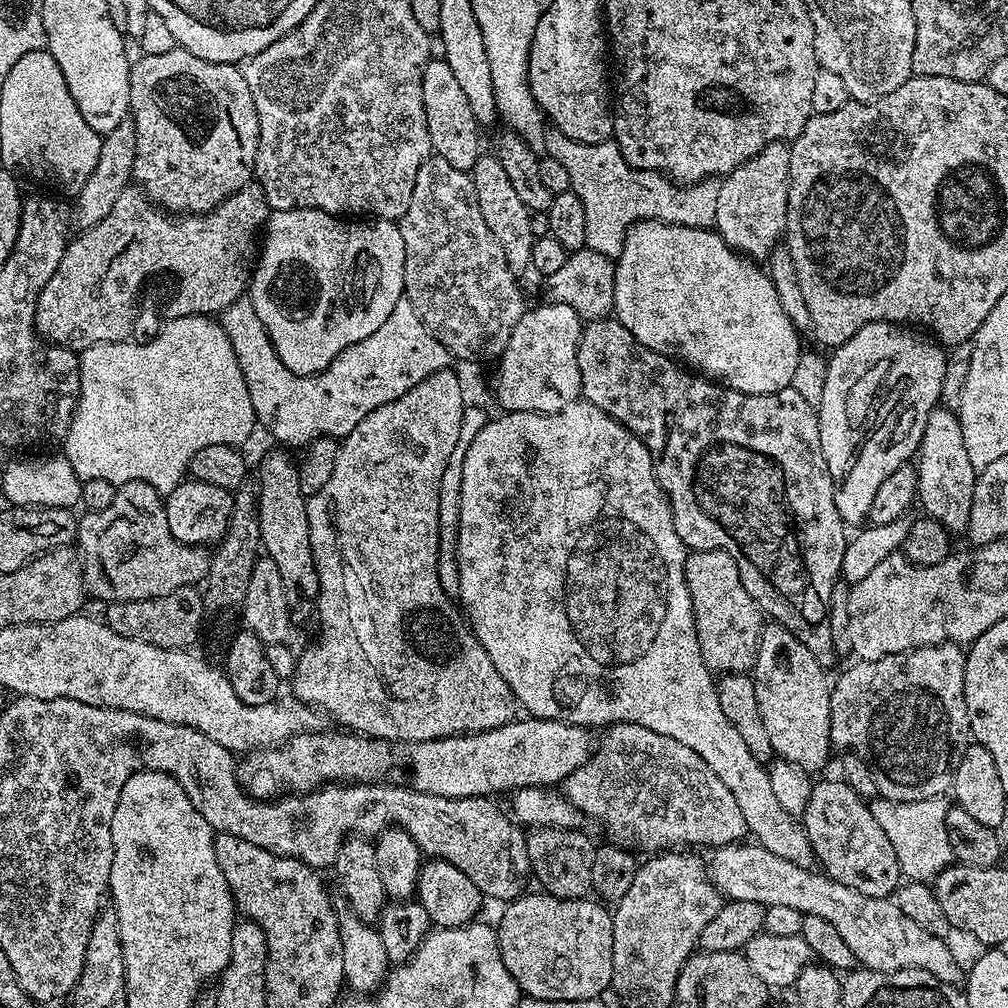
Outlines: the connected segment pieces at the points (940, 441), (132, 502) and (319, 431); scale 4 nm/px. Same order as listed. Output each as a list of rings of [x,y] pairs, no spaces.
[[[937,406],[930,418],[926,418],[926,430],[922,430],[922,442],[914,467],[918,474],[916,495],[919,507],[924,507],[923,515],[939,522],[949,534],[967,533],[978,470],[970,462],[970,454],[966,454],[960,418],[955,411]]]
[[[141,480],[121,484],[114,494],[114,502],[110,502],[106,510],[85,511],[83,515],[78,520],[75,543],[78,545],[80,562],[84,566],[84,587],[103,602],[162,598],[162,594],[170,594],[170,590],[191,588],[208,579],[212,561],[209,549],[183,544],[174,538],[174,534],[170,534],[164,500],[161,493],[154,490],[154,486]]]
[[[241,298],[226,306],[219,313],[218,322],[226,330],[230,346],[234,346],[234,358],[238,358],[238,370],[242,370],[257,425],[280,443],[277,445],[288,450],[303,449],[319,436],[348,436],[366,414],[402,398],[406,390],[418,386],[430,374],[445,371],[454,360],[446,346],[434,339],[418,310],[406,298],[401,298],[398,306],[390,310],[386,322],[370,338],[346,346],[326,370],[314,376],[299,376],[282,366],[266,328],[258,314],[254,314],[251,299]]]

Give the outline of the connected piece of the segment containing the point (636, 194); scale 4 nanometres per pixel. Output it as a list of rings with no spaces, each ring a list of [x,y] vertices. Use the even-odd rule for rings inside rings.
[[[555,130],[544,133],[544,152],[558,158],[566,166],[572,183],[571,191],[582,198],[586,210],[586,246],[609,258],[620,255],[628,229],[644,220],[662,220],[666,224],[681,224],[691,228],[712,228],[715,207],[688,208],[684,196],[663,172],[647,172],[631,168],[615,142],[579,144]]]

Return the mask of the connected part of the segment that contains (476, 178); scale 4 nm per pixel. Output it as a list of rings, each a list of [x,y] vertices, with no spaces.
[[[495,154],[480,155],[470,175],[478,190],[478,206],[482,209],[482,218],[486,218],[486,226],[490,226],[490,234],[494,234],[494,238],[502,246],[502,254],[506,254],[506,262],[510,270],[517,274],[523,274],[524,271],[527,273],[530,268],[530,250],[534,239],[533,213],[518,198],[509,176],[502,168],[502,162]]]

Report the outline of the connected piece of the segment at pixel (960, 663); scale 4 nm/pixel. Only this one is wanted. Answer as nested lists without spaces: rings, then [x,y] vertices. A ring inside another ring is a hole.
[[[935,644],[925,648],[915,648],[912,652],[890,654],[877,660],[860,660],[852,664],[840,677],[835,677],[830,698],[830,738],[833,749],[847,750],[856,753],[872,768],[877,782],[877,790],[881,797],[888,800],[914,802],[920,799],[943,797],[951,789],[952,779],[956,773],[962,754],[968,749],[972,727],[968,721],[966,698],[964,697],[964,657],[965,649],[958,644]]]

